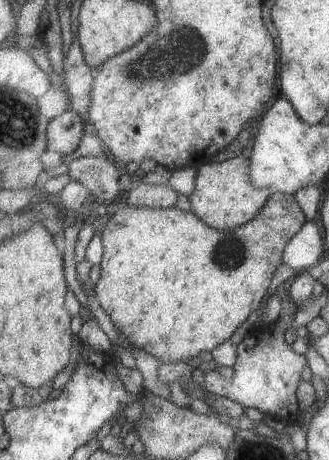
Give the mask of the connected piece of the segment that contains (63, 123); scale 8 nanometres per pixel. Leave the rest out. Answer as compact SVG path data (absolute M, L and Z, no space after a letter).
M71 109L50 120L48 126L48 150L61 155L71 154L79 148L84 137L85 122Z

